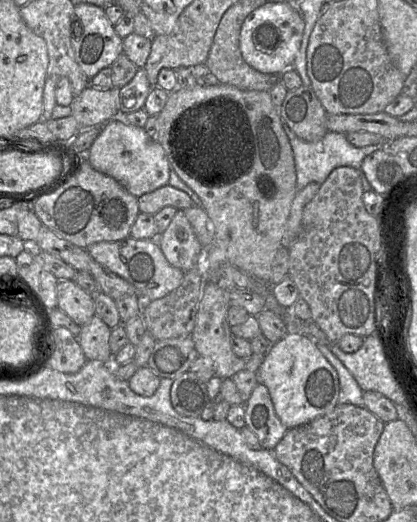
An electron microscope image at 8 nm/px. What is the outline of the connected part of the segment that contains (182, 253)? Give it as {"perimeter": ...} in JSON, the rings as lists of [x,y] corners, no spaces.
{"perimeter":[[[178,210],[167,229],[157,238],[168,263],[182,271],[195,268],[202,246],[184,211]]]}

